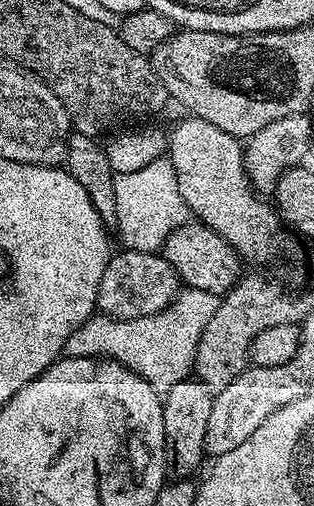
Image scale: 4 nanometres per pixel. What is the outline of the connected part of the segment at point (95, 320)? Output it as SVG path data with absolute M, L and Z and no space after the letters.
M182 288L165 310L152 316L116 322L106 314L95 313L84 320L84 324L80 324L72 336L68 336L65 357L105 356L149 380L174 380L189 375L192 370L192 342L197 341L200 332L204 332L204 324L212 320L212 312L216 312L219 301L219 295L212 292L204 292L200 288Z

